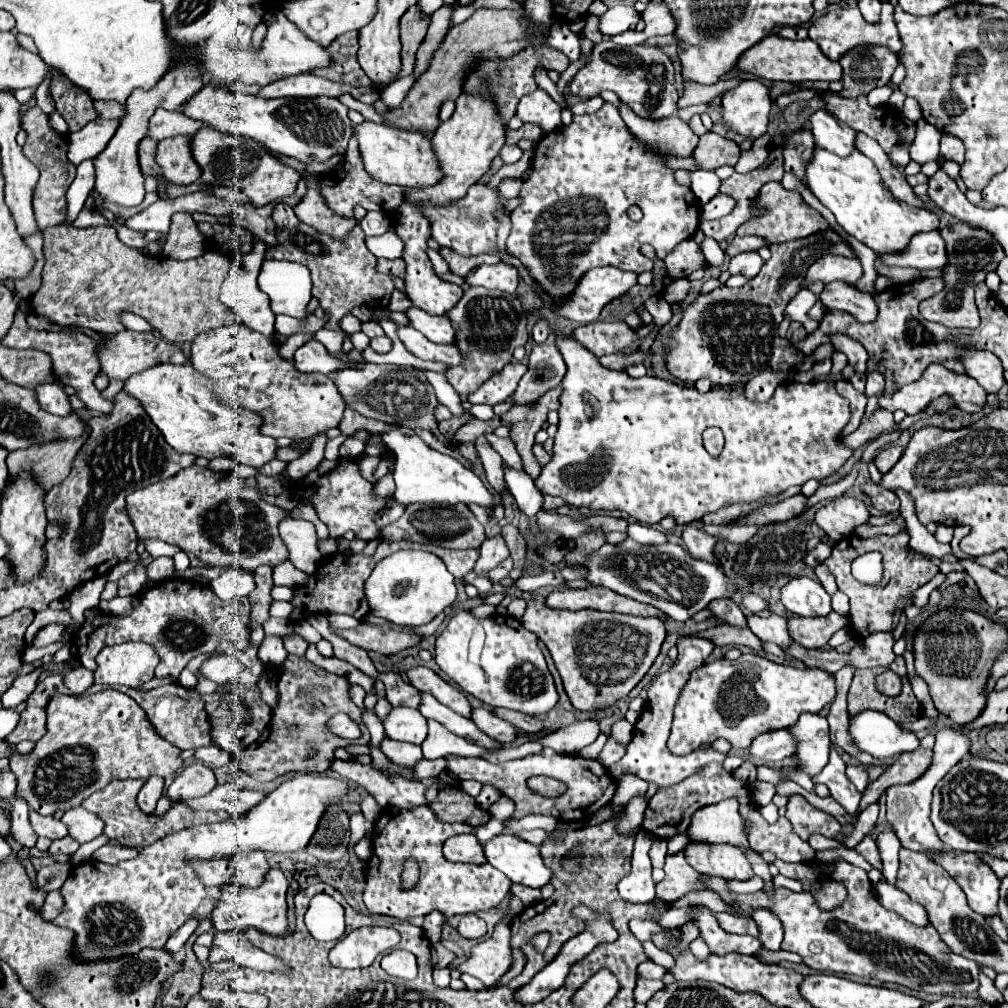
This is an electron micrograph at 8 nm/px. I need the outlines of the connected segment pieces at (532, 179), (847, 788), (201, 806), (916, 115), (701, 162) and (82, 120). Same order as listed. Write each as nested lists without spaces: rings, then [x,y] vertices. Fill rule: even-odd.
[[[609,102],[595,114],[573,116],[571,126],[561,126],[557,132],[541,138],[533,156],[533,172],[525,180],[519,196],[523,202],[509,214],[513,228],[507,238],[507,252],[523,260],[553,300],[569,294],[581,274],[595,266],[617,266],[621,270],[633,270],[635,274],[651,270],[653,260],[641,254],[643,244],[651,244],[657,256],[665,258],[679,242],[691,238],[699,224],[699,202],[691,188],[679,186],[673,180],[673,170],[647,154],[641,142],[631,138],[621,114]],[[633,204],[639,204],[643,210],[639,222],[627,216],[627,208]]]
[[[831,750],[829,764],[821,770],[821,774],[817,774],[813,778],[813,782],[827,784],[827,788],[831,790],[831,796],[845,808],[845,812],[851,816],[859,816],[861,792],[845,776],[845,762],[841,760],[841,756],[835,750]]]
[[[233,782],[217,784],[209,794],[201,798],[185,800],[193,810],[211,810],[211,812],[229,812],[231,816],[245,816],[265,798],[263,792],[245,790]]]
[[[912,97],[906,98],[901,111],[904,116],[907,116],[907,118],[909,118],[914,123],[922,118],[922,112],[919,103]]]
[[[707,132],[699,138],[699,144],[693,152],[693,160],[701,170],[717,170],[723,164],[735,166],[739,160],[739,146],[715,132]]]
[[[57,76],[51,78],[51,96],[57,104],[57,112],[65,118],[69,132],[77,132],[97,118],[93,100],[89,100],[91,96],[85,94],[85,90],[75,88],[65,80],[59,80]]]

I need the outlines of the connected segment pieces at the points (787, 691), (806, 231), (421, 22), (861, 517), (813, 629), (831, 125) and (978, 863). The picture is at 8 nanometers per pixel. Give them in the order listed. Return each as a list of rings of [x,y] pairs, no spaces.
[[[741,654],[737,660],[719,658],[713,662],[703,664],[697,668],[685,688],[679,694],[679,700],[675,704],[675,718],[673,718],[673,730],[667,742],[667,748],[681,756],[689,754],[705,744],[711,744],[717,738],[725,738],[733,748],[747,748],[751,740],[757,734],[773,732],[779,728],[789,728],[797,722],[797,716],[801,712],[819,712],[825,706],[829,706],[835,700],[835,682],[833,676],[815,668],[791,668],[777,662],[771,662],[767,658],[761,658],[757,654]]]
[[[769,182],[765,184],[757,198],[753,200],[751,204],[751,210],[753,210],[753,218],[749,218],[745,224],[741,224],[737,228],[737,236],[747,236],[747,234],[757,234],[757,236],[765,236],[765,240],[769,240],[769,244],[775,244],[775,242],[787,242],[787,240],[797,240],[797,238],[805,238],[813,232],[819,232],[819,230],[825,230],[823,224],[823,216],[809,208],[803,198],[799,196],[799,192],[791,192],[791,190],[785,190],[781,186],[781,182]]]
[[[411,6],[400,20],[400,40],[401,40],[401,70],[397,78],[409,76],[409,70],[413,70],[415,64],[415,52],[419,44],[425,40],[427,28],[431,24],[431,16],[423,14],[419,6]]]
[[[841,496],[837,500],[831,500],[815,512],[819,528],[823,528],[831,540],[841,540],[849,536],[855,526],[869,522],[869,518],[871,512],[865,502],[853,496]]]
[[[831,612],[825,618],[789,620],[789,634],[803,648],[825,648],[831,636],[847,626],[847,618]]]
[[[815,110],[811,114],[811,118],[807,120],[807,124],[815,136],[815,144],[821,148],[825,148],[837,156],[849,156],[849,152],[855,148],[855,144],[853,144],[855,130],[851,130],[847,124],[839,122],[827,110]]]
[[[929,850],[927,856],[943,866],[955,882],[963,888],[969,906],[983,914],[997,914],[999,900],[999,878],[995,872],[981,860],[979,854],[973,852],[955,852],[955,850]]]

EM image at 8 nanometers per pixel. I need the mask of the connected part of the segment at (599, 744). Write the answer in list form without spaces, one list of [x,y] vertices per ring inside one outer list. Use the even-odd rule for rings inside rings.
[[[601,732],[593,744],[585,746],[585,748],[579,752],[579,756],[583,756],[583,758],[593,758],[593,760],[595,760],[595,758],[599,756],[601,748],[605,746],[605,742],[607,742],[607,734],[603,734],[603,732]]]

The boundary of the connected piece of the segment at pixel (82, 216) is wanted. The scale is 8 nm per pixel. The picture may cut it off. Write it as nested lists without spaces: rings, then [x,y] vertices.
[[[91,208],[89,210],[81,210],[77,220],[73,222],[75,228],[89,228],[89,226],[107,226],[109,222],[105,220],[105,216],[101,216],[99,212],[93,212]]]

